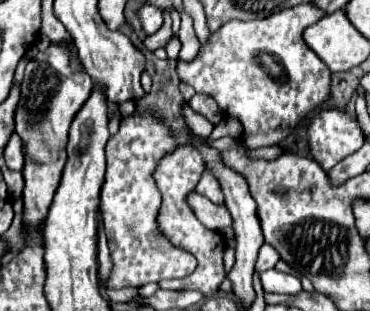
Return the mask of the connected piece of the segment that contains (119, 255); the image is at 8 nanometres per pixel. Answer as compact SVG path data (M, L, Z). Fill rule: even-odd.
M126 117L120 123L120 131L110 137L106 145L106 179L100 191L100 211L106 227L112 271L106 287L142 287L146 283L158 283L160 279L178 279L194 271L196 259L190 253L176 249L158 233L156 215L160 209L160 193L152 179L154 161L174 149L170 129L160 117Z

